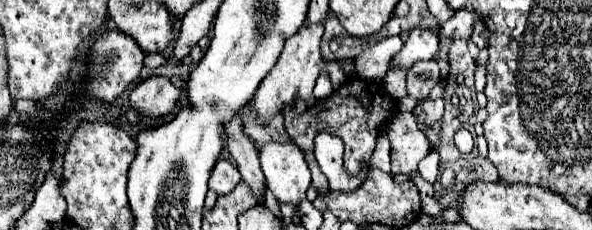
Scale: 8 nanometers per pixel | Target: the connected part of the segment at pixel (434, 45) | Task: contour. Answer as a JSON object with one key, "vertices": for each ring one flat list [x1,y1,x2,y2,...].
{"vertices":[[414,26,410,30,408,40,404,42,402,50,392,56,388,66,408,70,414,62,436,58,436,54,438,54,438,36,436,36,436,32,432,32,428,28,422,28,422,26]]}

